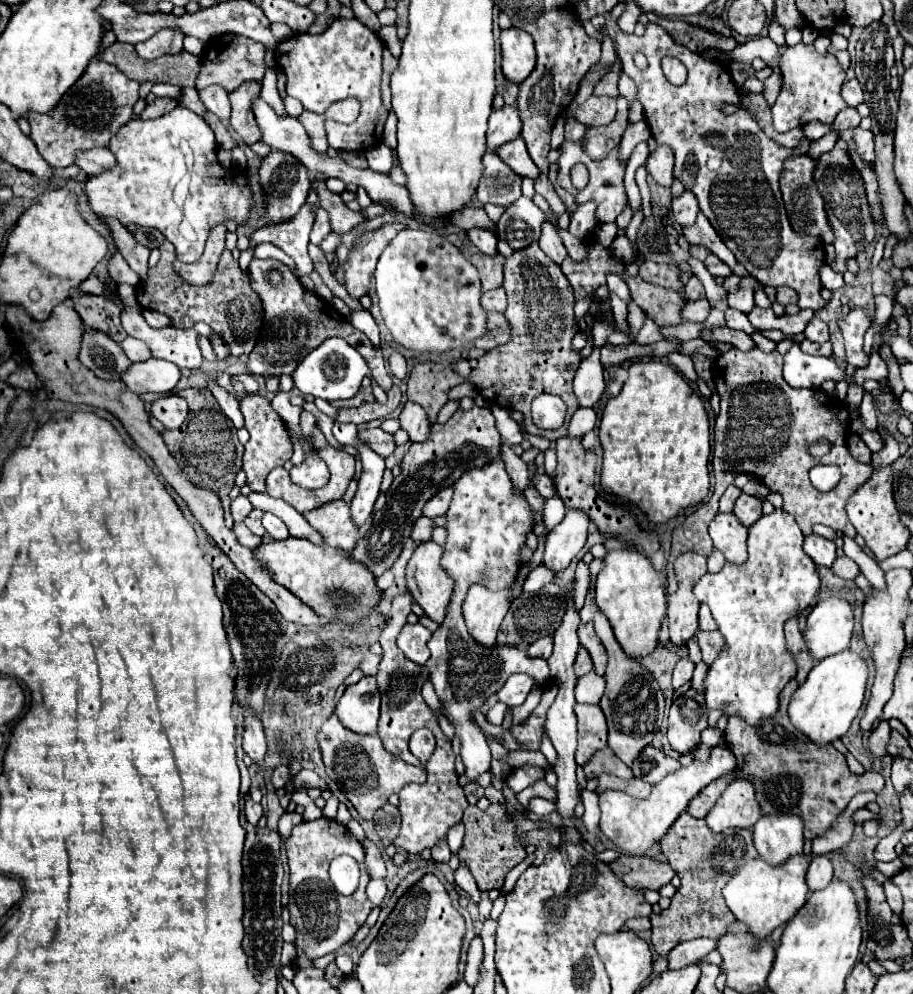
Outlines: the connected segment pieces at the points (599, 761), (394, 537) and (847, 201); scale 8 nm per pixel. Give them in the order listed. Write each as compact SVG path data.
M607 746L597 750L591 756L591 760L583 766L583 770L585 770L587 778L595 778L595 776L601 776L601 774L611 774L626 780L634 777L632 770Z
M489 408L457 410L445 424L433 424L431 434L421 444L411 444L403 458L401 474L393 480L387 490L387 504L373 514L373 526L351 550L351 558L367 566L373 576L381 576L393 566L403 550L403 542L411 534L411 524L421 516L423 504L439 492L439 488L451 486L467 468L483 466L499 458L501 436L495 428L495 418Z
M841 138L837 140L835 148L817 160L817 170L815 170L815 182L819 188L819 194L823 196L827 204L827 218L829 224L835 232L835 258L831 268L839 274L845 274L847 270L847 260L855 258L861 248L867 248L875 240L875 220L869 210L867 202L867 192L865 192L865 182L861 174L853 168L853 160L849 158L849 146Z

